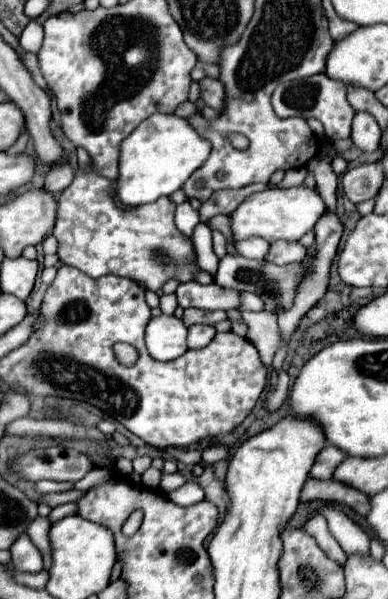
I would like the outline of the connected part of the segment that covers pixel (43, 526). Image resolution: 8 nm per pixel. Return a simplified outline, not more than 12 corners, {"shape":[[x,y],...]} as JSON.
{"shape":[[37,517],[27,535],[51,569],[49,519]]}

